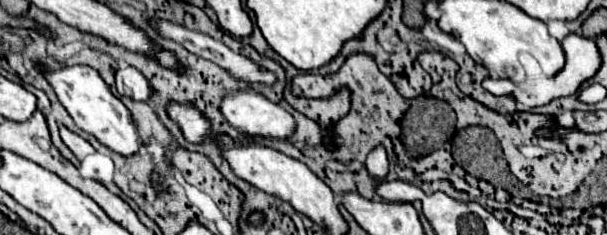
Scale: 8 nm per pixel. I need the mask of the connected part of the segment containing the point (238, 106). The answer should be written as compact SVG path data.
M236 91L224 97L220 105L226 121L242 135L264 139L290 139L296 129L294 117L266 97L248 91Z

